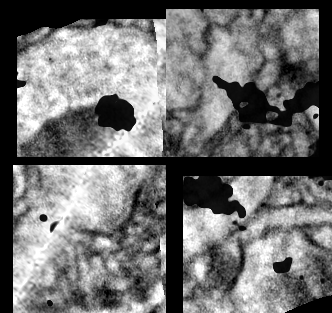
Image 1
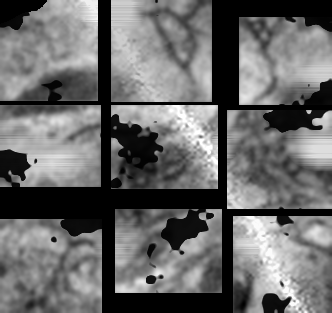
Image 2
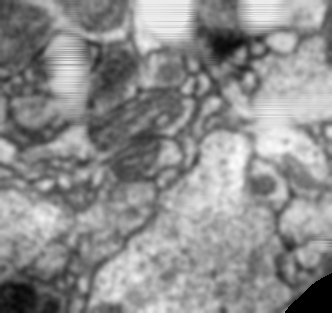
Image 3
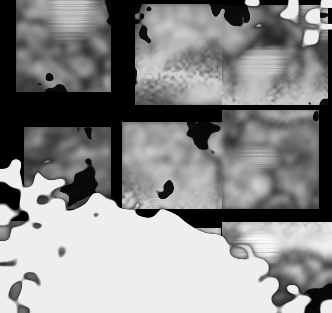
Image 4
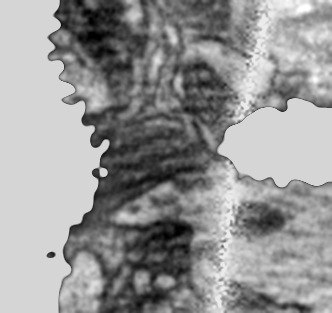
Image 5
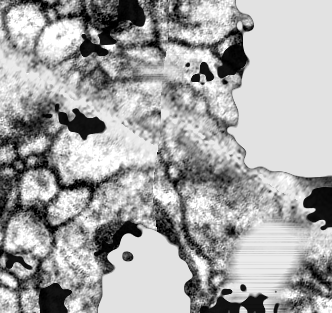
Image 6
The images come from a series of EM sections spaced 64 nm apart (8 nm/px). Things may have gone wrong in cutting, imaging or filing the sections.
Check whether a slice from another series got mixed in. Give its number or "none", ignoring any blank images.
5

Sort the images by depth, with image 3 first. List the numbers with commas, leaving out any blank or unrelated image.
3, 4, 2, 1, 6

